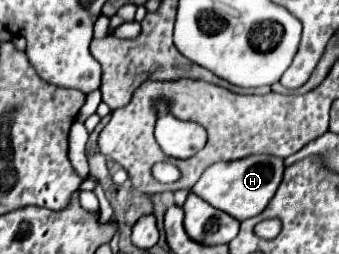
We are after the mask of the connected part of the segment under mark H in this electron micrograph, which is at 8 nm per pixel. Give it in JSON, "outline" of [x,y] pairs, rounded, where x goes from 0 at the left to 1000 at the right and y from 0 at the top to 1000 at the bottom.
{"outline":[[[788,602],[729,610],[717,626],[693,626],[676,642],[634,642],[575,720],[575,768],[605,783],[617,807],[676,839],[681,854],[717,870],[764,846],[788,815],[788,799],[805,783],[835,705],[835,673],[841,673],[841,634],[829,618]]]}

